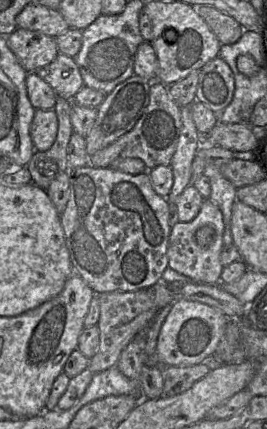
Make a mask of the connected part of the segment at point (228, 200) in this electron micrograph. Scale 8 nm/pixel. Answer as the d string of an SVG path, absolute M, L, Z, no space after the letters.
M206 163L204 175L210 180L211 194L209 198L218 206L223 215L224 235L223 242L225 246L233 244L231 235L231 216L232 206L236 201L237 188L227 180L220 172L220 166Z

